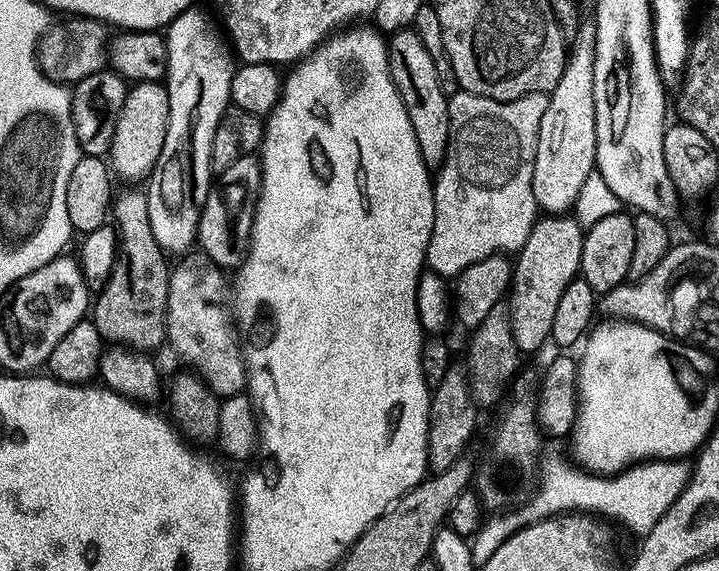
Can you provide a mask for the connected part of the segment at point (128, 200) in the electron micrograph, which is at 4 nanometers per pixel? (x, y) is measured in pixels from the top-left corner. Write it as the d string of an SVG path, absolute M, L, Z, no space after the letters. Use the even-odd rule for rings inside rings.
M128 186L125 192L117 191L111 201L110 220L116 230L118 247L112 273L103 288L95 293L94 303L90 308L90 319L105 342L114 346L134 348L145 354L155 353L155 348L165 343L168 335L168 273L170 260L167 260L165 249L154 238L148 213L148 193L136 186Z

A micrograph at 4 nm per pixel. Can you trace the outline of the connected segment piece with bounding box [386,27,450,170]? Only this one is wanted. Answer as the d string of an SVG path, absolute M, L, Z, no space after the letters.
M406 27L398 32L393 32L387 37L386 43L388 45L388 69L400 95L400 101L406 106L406 114L410 114L410 126L414 126L414 138L418 138L418 150L429 169L439 169L440 164L444 161L450 138L449 93L444 92L442 86L438 86L438 70L434 70L434 58L430 58L430 50L426 50L426 46L422 46L422 38L418 38L415 30Z

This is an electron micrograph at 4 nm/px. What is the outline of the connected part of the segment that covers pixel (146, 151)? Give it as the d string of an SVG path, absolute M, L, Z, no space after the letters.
M133 83L129 87L126 102L118 114L110 149L110 168L119 179L121 176L128 180L124 182L140 182L152 175L152 167L158 162L158 154L162 154L162 142L166 142L169 114L168 90L163 83Z

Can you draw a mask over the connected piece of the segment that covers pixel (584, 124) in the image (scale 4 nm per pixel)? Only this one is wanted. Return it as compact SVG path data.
M592 22L581 23L576 30L576 38L571 41L570 55L564 64L564 73L558 86L548 97L546 114L538 130L538 142L534 145L534 198L537 209L548 214L564 214L575 209L578 190L582 182L593 172L596 166L596 119L594 118L594 54L596 53L596 25Z

